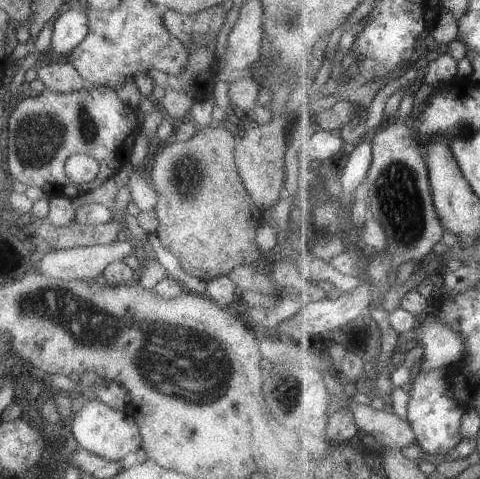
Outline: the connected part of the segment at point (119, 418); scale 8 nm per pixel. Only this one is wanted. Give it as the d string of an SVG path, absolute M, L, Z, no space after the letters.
M99 399L83 403L72 418L70 431L79 448L107 461L121 461L127 453L135 453L142 444L142 437L131 416L125 416L123 410L114 410Z

